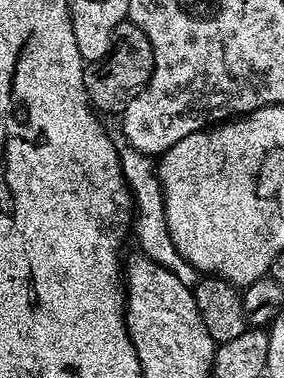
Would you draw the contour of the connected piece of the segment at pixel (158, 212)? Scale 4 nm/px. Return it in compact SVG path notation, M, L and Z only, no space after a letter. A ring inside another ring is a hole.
M108 116L103 124L120 158L121 174L125 179L126 188L129 190L133 202L133 224L135 223L135 235L141 247L140 252L153 262L171 269L184 285L190 287L196 285L199 280L197 270L193 265L175 257L173 240L170 237L170 231L167 230L166 205L162 195L161 181L156 175L154 160L130 144L126 133L122 130L118 116Z

